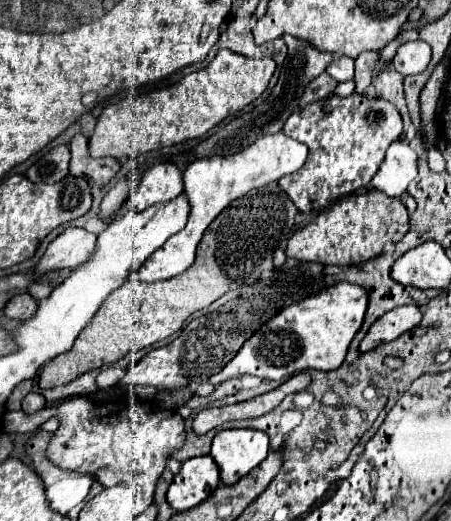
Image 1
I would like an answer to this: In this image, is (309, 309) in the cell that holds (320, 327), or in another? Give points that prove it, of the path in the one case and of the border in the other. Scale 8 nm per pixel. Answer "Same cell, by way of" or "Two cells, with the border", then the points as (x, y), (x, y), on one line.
Same cell, by way of (318, 317)

